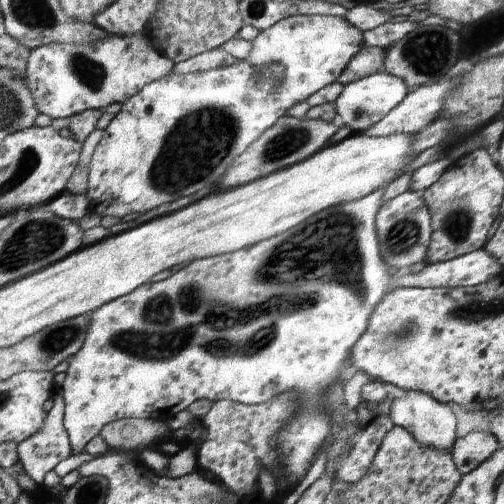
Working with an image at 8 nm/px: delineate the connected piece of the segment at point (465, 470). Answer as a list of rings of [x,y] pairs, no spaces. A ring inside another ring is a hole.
[[[470,432],[454,442],[452,462],[461,475],[466,475],[488,460],[499,448],[497,439],[491,433]]]

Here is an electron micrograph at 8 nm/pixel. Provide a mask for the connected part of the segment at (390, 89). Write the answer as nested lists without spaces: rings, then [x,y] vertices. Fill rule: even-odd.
[[[376,73],[346,84],[338,99],[333,102],[338,114],[338,123],[350,127],[353,133],[363,133],[380,122],[384,116],[401,104],[408,95],[408,84],[389,73]]]

